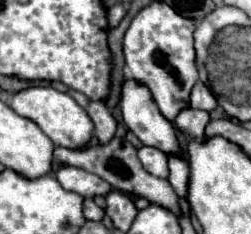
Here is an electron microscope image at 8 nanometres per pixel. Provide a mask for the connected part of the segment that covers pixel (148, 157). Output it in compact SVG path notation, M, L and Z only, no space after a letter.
M143 146L139 148L139 160L143 164L143 168L157 176L157 178L167 178L169 176L169 166L167 166L167 156L157 150L157 148L149 148L149 146Z

